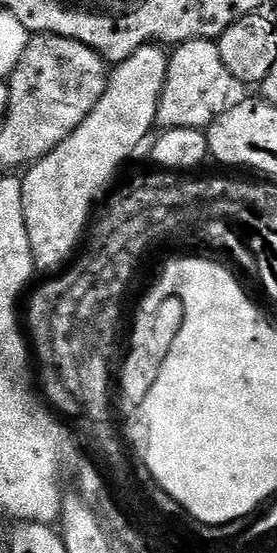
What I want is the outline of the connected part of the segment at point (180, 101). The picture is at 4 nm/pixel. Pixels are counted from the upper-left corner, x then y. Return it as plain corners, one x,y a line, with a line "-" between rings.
193,39
189,43
180,44
174,51
177,52
169,55
157,123
165,129
208,128
230,106
229,86
234,86
235,81
227,73
227,65
223,65
223,57
219,57
219,49
212,39

